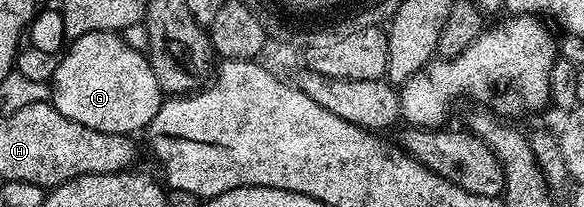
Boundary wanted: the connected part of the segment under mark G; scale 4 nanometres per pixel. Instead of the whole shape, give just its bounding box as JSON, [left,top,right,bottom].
[52,32,164,134]

